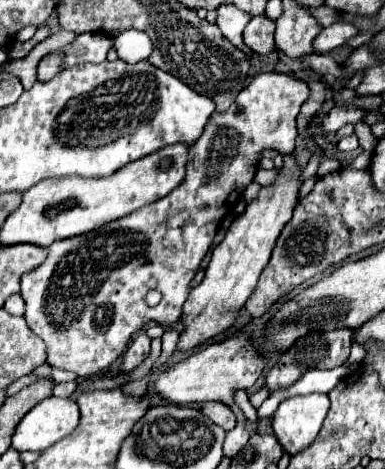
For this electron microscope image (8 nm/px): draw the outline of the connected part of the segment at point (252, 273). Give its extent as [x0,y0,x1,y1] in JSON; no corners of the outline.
[179,171,301,351]

